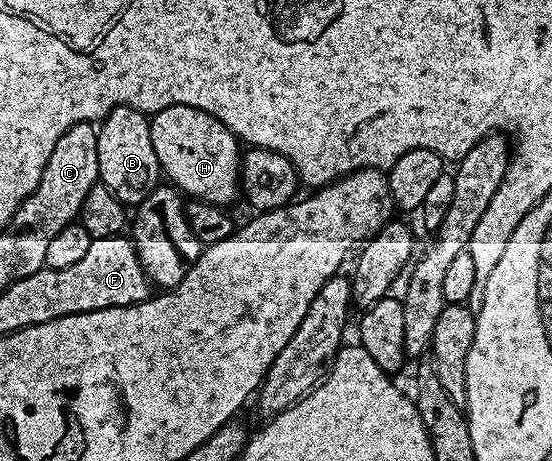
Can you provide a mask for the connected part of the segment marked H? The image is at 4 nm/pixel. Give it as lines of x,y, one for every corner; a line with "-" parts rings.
167,106
152,113
149,129
164,179
172,187
209,204
229,206
236,196
238,199
243,152
237,135
219,118
191,106

